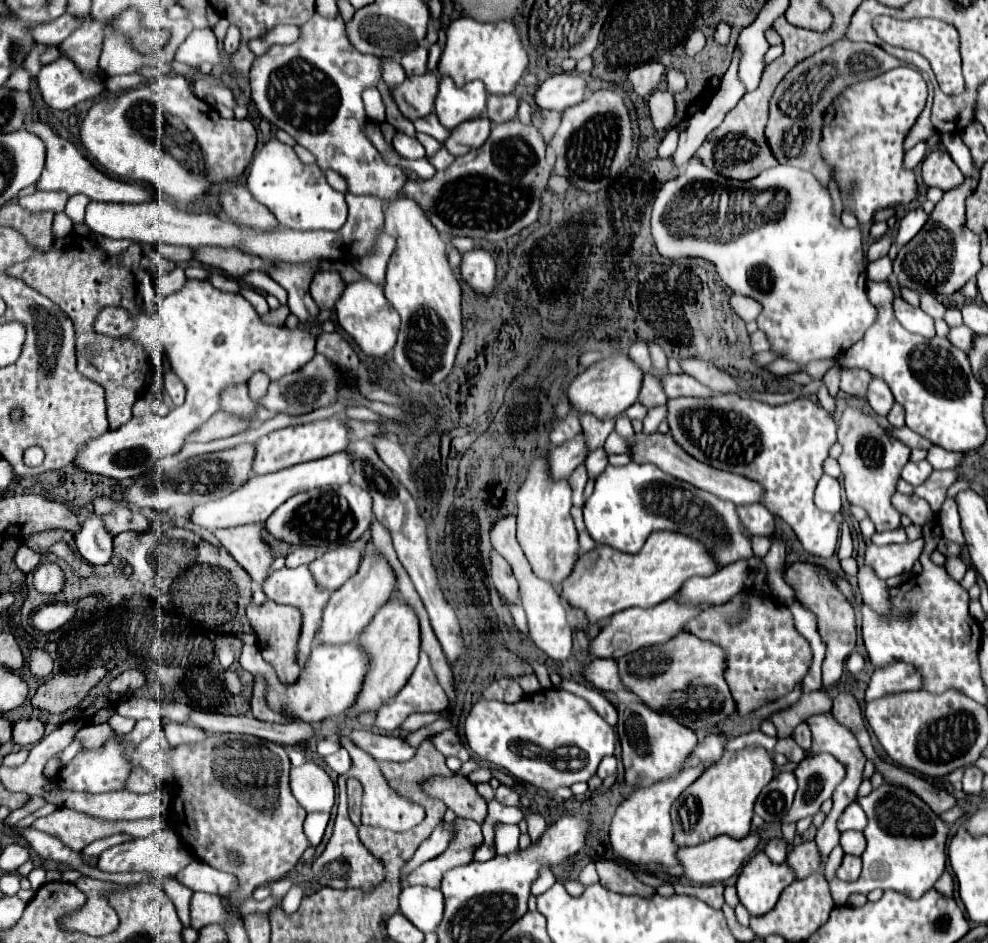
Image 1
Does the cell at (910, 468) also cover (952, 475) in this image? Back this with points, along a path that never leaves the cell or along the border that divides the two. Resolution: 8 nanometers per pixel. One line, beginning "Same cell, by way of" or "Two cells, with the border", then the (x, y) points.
Two cells, with the border (915, 487), (918, 487), (920, 486), (920, 484), (923, 484), (930, 477), (930, 474), (932, 474), (932, 472), (935, 469)

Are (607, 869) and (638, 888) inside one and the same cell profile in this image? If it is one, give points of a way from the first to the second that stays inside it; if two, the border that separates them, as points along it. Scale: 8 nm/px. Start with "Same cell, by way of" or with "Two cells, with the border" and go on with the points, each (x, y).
Same cell, by way of (624, 874)

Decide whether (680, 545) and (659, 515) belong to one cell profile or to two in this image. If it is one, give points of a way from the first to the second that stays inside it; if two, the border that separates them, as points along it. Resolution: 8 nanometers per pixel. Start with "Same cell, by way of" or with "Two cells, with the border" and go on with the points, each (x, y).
Two cells, with the border (637, 553), (644, 547), (646, 540), (652, 532), (679, 532), (697, 540), (697, 543), (700, 543), (714, 557), (716, 563)

